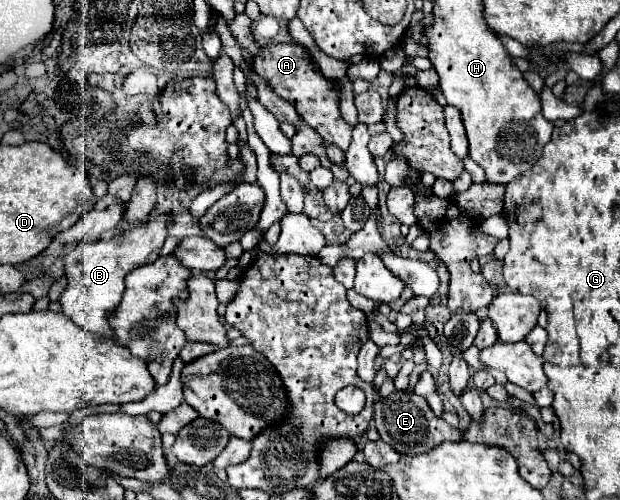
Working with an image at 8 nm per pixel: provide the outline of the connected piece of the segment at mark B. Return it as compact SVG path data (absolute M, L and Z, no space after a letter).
M159 214L157 218L147 220L141 226L123 230L107 240L99 240L91 244L81 242L73 252L65 254L63 264L69 284L59 298L63 304L63 314L89 332L113 336L107 318L117 306L117 302L121 302L121 296L125 292L125 276L133 268L155 262L159 258L159 250L167 238L169 222L171 222L169 214Z

